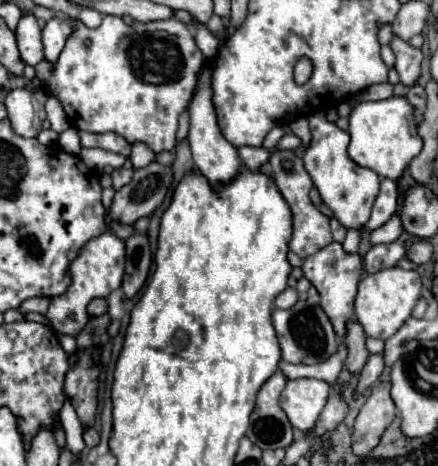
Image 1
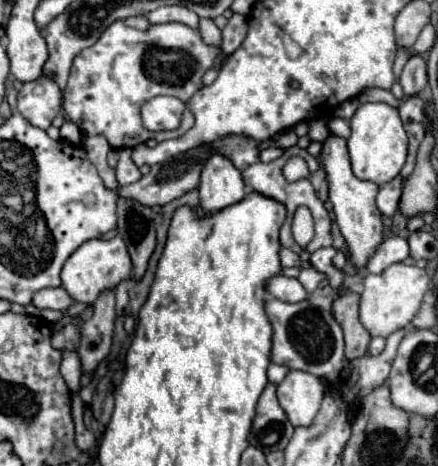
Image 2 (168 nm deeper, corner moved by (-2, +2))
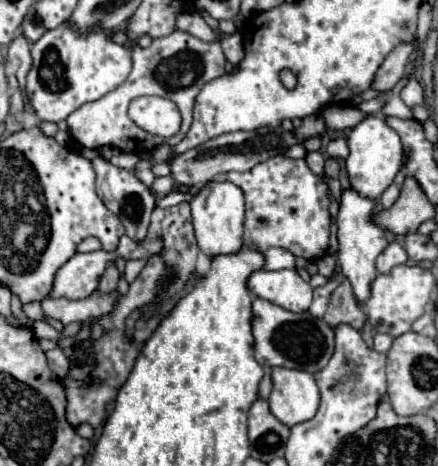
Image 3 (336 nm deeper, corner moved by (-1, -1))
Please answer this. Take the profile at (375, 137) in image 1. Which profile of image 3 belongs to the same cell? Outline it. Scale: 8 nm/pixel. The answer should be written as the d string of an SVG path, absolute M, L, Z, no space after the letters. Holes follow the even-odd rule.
M367 115L359 125L349 133L349 157L345 161L351 187L363 197L377 199L393 183L397 171L403 165L403 145L395 129L387 127L387 121L381 115Z

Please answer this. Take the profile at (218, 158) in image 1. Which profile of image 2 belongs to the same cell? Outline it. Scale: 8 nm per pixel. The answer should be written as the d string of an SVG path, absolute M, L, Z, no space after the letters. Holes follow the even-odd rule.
M212 154L200 178L200 208L204 214L220 212L246 196L246 184L240 170L220 154Z

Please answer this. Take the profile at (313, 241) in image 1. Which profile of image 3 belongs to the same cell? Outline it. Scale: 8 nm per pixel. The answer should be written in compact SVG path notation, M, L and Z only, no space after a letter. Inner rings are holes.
M277 155L251 171L227 173L227 181L243 189L245 197L244 244L259 251L283 247L295 257L319 259L329 245L329 195L327 185L309 169L305 159Z

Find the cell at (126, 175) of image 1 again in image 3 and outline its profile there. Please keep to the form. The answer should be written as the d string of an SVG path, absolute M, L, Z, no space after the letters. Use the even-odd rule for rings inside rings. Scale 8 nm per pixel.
M139 161L139 163L131 169L131 173L133 173L143 185L147 185L147 187L149 187L151 181L155 179L155 175L151 173L151 165L149 165L147 161Z

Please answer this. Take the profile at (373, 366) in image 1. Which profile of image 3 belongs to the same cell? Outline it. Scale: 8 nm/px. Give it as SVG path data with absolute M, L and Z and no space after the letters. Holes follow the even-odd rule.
M377 333L373 337L373 349L379 351L379 353L387 353L391 349L391 343L393 343L393 337L391 335L381 335Z

